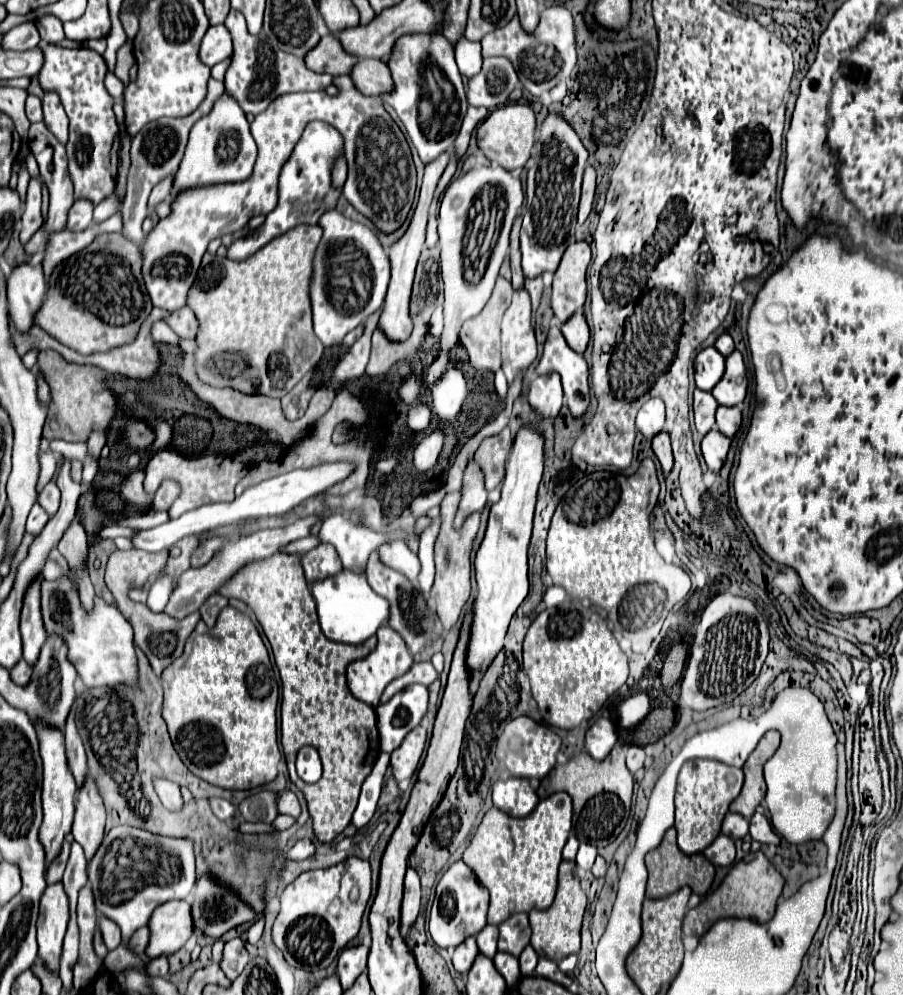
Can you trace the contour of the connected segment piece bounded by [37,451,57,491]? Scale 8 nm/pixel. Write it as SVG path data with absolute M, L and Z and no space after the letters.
M51 451L47 453L41 453L41 475L39 475L39 481L37 481L37 491L41 491L53 477L55 473L55 455Z

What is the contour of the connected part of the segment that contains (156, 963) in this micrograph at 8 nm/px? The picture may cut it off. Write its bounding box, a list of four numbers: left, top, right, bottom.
[145,957,169,977]

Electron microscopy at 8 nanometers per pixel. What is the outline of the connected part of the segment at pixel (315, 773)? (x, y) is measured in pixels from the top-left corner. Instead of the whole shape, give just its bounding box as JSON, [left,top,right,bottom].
[297,747,321,783]

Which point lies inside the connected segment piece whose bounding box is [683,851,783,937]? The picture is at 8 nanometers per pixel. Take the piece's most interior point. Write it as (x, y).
(751, 889)

